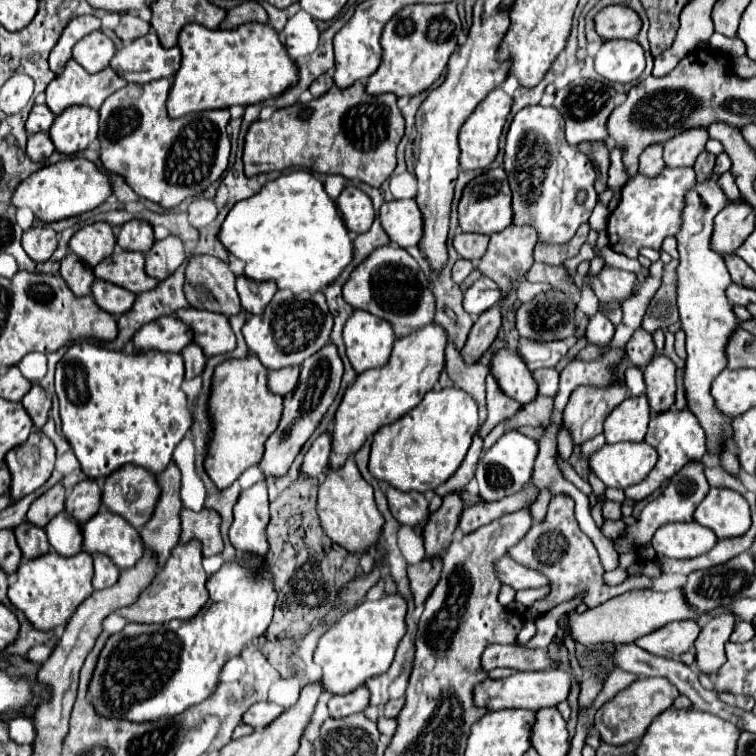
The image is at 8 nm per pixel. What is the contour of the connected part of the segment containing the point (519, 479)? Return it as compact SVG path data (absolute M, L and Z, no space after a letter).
M518 430L506 432L478 462L476 468L476 480L480 486L480 498L484 502L496 502L504 496L516 494L532 476L532 464L536 462L536 442Z

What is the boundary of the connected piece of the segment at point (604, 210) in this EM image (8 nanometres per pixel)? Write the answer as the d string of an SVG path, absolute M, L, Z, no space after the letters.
M606 190L604 194L598 196L598 204L596 204L596 208L594 208L594 212L592 212L590 220L588 220L590 226L592 226L592 230L598 230L600 232L600 230L606 228L606 222L608 222L608 216L610 216L608 204L610 204L612 196L614 196L612 190Z

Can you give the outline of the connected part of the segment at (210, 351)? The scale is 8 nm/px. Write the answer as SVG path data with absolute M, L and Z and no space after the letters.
M180 308L174 312L174 316L192 328L194 344L198 344L206 356L234 350L236 338L224 314L196 308Z

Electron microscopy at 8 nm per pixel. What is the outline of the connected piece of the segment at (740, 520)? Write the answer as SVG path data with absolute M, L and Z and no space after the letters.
M710 488L694 512L698 524L714 530L718 538L742 536L750 528L750 506L742 494L730 488Z

